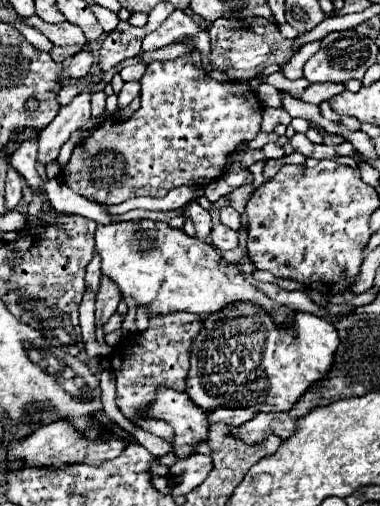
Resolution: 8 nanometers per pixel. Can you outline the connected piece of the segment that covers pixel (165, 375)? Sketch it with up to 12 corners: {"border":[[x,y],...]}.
{"border":[[204,316],[150,318],[114,348],[118,408],[172,442],[174,430],[140,412],[156,386],[178,392]]}

